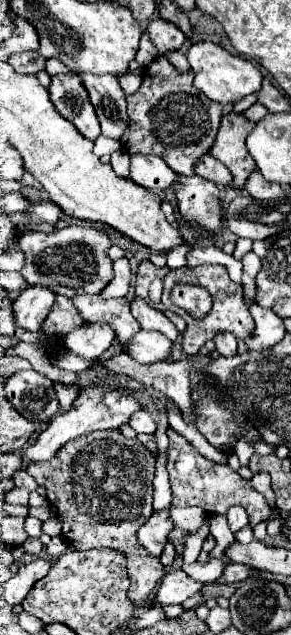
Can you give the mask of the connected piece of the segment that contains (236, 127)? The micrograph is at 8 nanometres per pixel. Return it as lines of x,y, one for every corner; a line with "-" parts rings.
228,111
222,117
218,137
214,141
214,147
210,149
210,155
214,155
230,169
230,173
234,175
232,187
238,189
244,187
246,177
256,169
256,163
254,159
250,159
250,153
246,149
246,137
254,127
256,123
246,119
244,113

